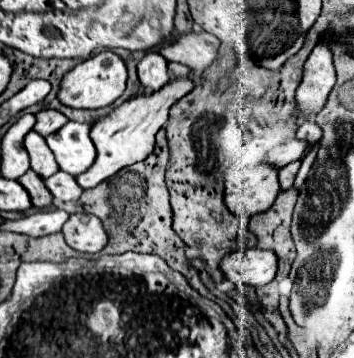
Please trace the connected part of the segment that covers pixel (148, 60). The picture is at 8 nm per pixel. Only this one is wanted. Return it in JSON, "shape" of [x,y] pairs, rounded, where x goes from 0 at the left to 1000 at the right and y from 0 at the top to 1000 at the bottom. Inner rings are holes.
{"shape":[[[415,145],[387,173],[387,212],[410,257],[438,257],[483,223],[483,201],[472,196],[472,168],[444,145]]]}

